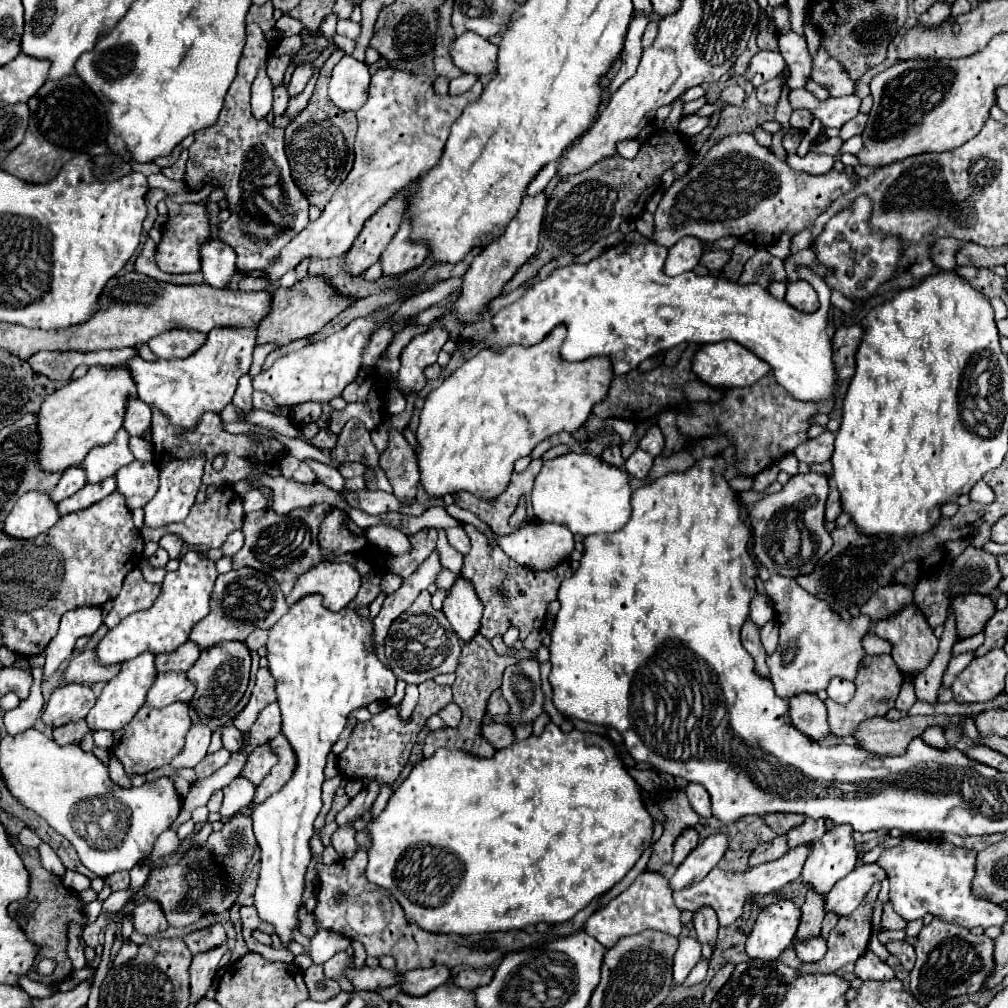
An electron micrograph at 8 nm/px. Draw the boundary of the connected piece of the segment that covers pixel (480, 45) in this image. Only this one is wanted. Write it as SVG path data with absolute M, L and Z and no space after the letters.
M465 32L463 36L457 36L451 48L455 66L461 68L463 72L473 72L477 76L495 72L497 52L499 52L499 46L491 44L487 38L475 32Z

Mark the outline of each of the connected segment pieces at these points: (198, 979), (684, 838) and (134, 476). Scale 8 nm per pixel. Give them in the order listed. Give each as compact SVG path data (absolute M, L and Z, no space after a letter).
M221 944L219 948L213 948L211 952L201 952L199 956L193 956L191 964L191 1002L197 1002L207 994L207 990L213 984L213 978L219 968L221 956L227 952L227 944Z
M685 828L685 830L679 834L677 842L675 842L673 864L679 866L679 864L689 856L689 852L691 852L697 844L699 844L699 832L697 832L695 828Z
M131 462L123 466L117 474L117 490L127 498L129 510L143 508L157 492L159 468L153 462Z

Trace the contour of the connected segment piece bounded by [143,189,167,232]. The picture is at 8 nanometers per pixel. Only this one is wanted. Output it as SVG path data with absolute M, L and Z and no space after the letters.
M150 189L146 196L147 216L143 222L143 230L149 232L158 217L157 204L166 198L167 194L161 189Z

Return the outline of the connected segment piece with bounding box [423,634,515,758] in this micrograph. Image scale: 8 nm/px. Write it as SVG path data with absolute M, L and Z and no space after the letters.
M475 634L475 638L469 642L461 642L461 658L459 658L459 666L455 670L457 678L453 682L453 702L463 710L461 724L457 728L431 730L423 744L423 756L433 756L437 748L449 748L449 750L463 748L463 750L475 752L479 756L489 756L489 758L493 756L491 744L487 744L487 740L483 740L483 736L479 736L479 732L483 728L483 716L487 714L487 700L489 700L491 692L501 686L501 674L509 664L515 664L515 658L499 656L493 650L491 642L487 642L481 634Z

